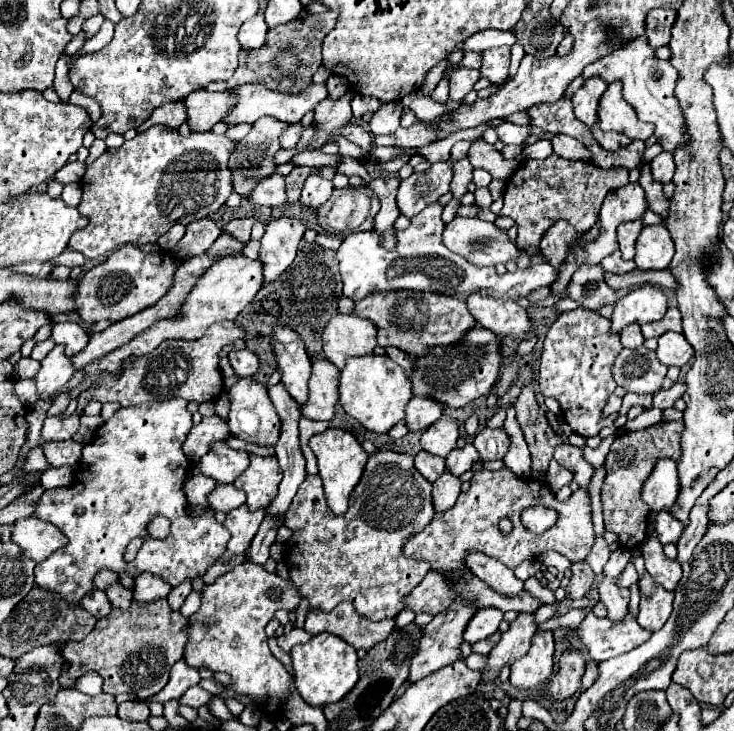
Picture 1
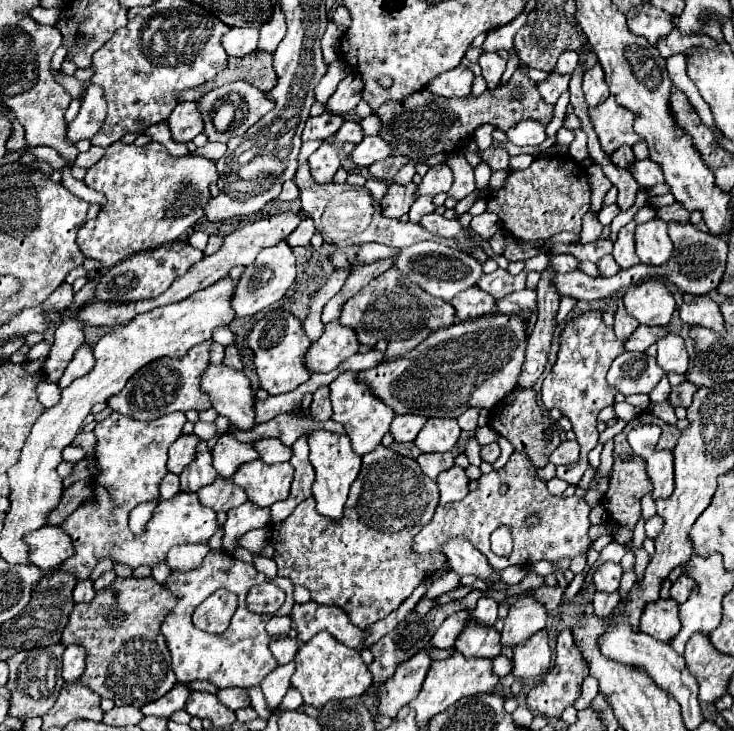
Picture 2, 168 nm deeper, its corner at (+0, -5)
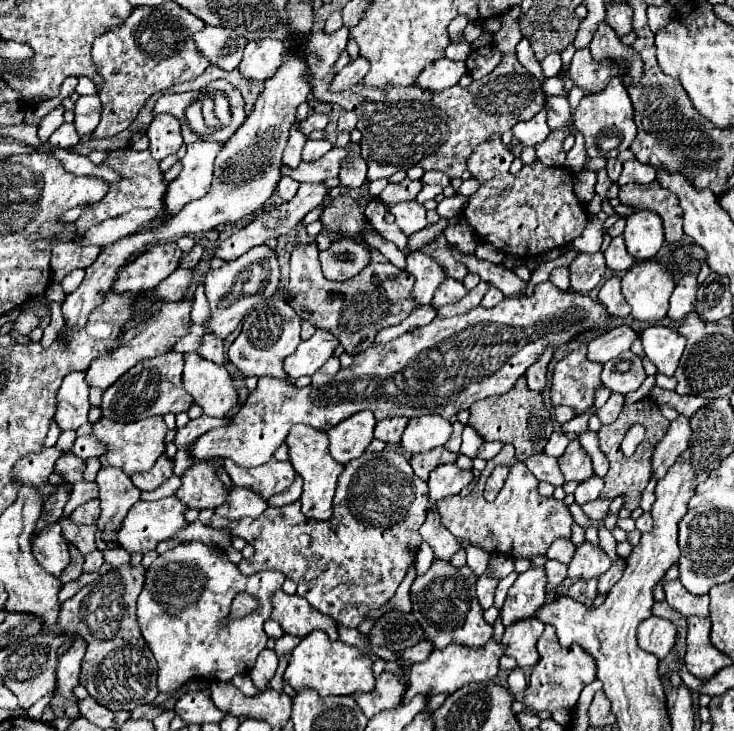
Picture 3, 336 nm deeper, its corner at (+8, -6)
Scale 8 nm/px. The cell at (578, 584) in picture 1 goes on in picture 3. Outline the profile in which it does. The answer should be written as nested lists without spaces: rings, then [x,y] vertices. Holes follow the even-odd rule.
[[[557,539],[547,551],[549,559],[557,559],[559,563],[565,563],[565,565],[571,563],[573,555],[575,555],[575,545],[569,539]]]

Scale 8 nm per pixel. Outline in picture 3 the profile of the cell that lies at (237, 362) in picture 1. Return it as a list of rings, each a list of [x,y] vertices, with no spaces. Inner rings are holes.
[[[207,333],[207,335],[203,337],[203,345],[201,345],[201,349],[199,349],[197,353],[199,353],[201,357],[217,363],[217,365],[223,365],[223,361],[225,361],[225,351],[223,351],[223,347],[225,347],[225,341],[223,341],[223,339]]]

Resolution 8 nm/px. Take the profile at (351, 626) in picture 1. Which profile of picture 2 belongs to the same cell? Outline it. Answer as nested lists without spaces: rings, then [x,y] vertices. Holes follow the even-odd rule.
[[[313,600],[305,604],[295,602],[289,616],[293,620],[291,628],[297,630],[297,638],[301,638],[301,642],[309,642],[315,634],[319,634],[321,630],[327,630],[341,644],[357,650],[363,648],[365,630],[353,626],[349,622],[349,616],[337,606],[321,606]]]

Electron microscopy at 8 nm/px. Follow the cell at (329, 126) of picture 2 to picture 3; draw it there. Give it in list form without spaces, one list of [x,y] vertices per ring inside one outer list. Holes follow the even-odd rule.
[[[309,115],[307,119],[303,119],[303,121],[299,123],[299,131],[301,131],[303,135],[309,135],[309,133],[315,131],[315,129],[325,129],[327,123],[329,123],[327,115]]]

